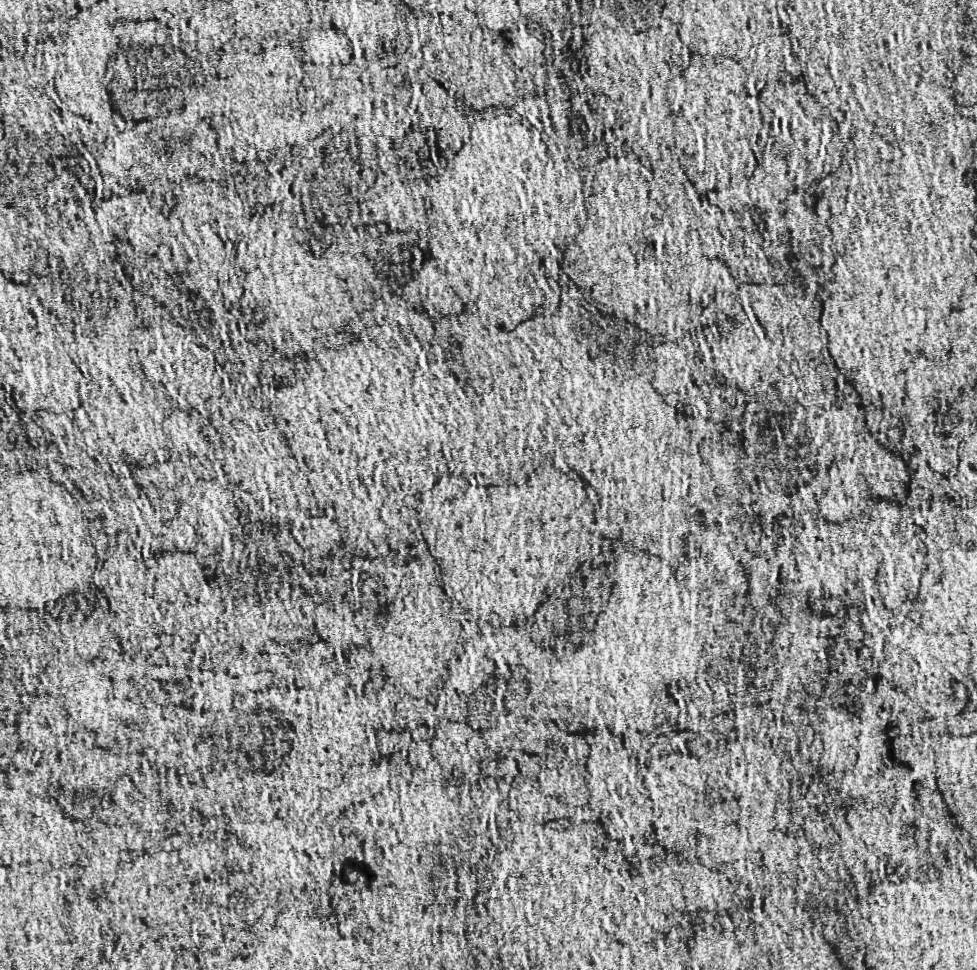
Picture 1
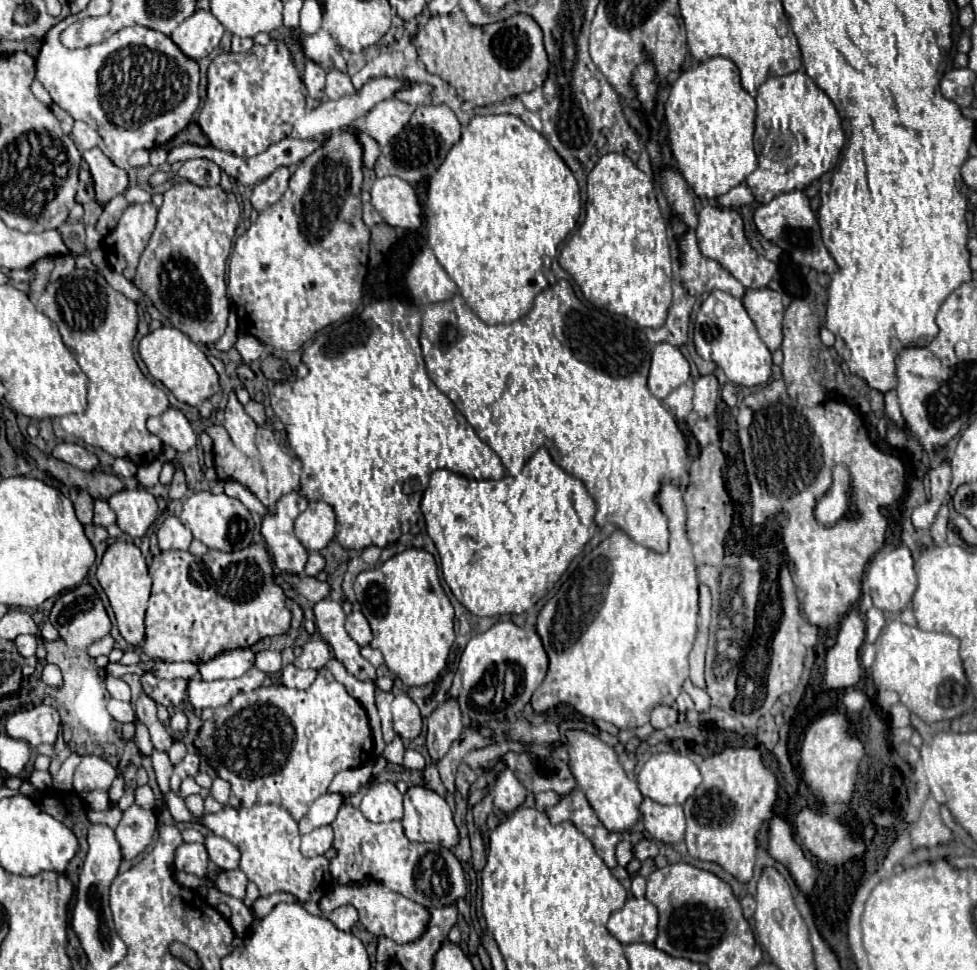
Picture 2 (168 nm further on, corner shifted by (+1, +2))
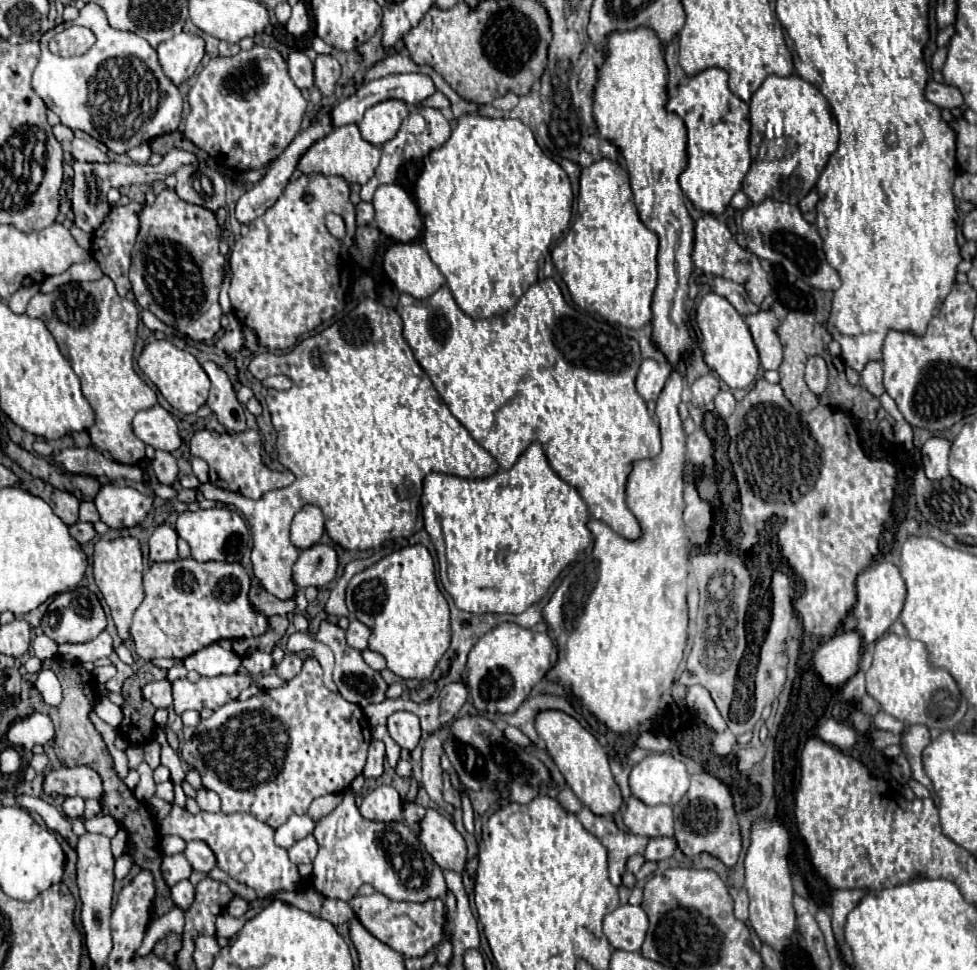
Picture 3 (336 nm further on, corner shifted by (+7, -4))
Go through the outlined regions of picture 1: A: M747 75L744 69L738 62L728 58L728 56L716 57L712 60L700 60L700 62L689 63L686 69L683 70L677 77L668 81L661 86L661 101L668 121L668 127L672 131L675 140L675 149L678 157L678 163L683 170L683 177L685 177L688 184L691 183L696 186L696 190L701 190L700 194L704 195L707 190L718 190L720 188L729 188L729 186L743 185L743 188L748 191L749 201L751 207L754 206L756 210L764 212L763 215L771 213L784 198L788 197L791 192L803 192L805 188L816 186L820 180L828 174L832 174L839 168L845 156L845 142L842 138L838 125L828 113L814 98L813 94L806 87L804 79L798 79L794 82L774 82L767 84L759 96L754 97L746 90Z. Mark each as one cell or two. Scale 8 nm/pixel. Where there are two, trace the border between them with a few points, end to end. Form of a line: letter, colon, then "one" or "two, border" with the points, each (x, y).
A: two, border (757, 97), (763, 125), (754, 147), (756, 166), (742, 183)

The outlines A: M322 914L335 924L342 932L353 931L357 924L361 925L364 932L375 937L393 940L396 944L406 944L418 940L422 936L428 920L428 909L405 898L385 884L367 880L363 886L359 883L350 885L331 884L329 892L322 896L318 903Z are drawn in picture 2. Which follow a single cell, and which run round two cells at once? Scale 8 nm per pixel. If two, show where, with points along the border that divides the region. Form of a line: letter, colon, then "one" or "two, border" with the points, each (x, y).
A: two, border (325, 915), (336, 907), (349, 904), (357, 912), (358, 923)

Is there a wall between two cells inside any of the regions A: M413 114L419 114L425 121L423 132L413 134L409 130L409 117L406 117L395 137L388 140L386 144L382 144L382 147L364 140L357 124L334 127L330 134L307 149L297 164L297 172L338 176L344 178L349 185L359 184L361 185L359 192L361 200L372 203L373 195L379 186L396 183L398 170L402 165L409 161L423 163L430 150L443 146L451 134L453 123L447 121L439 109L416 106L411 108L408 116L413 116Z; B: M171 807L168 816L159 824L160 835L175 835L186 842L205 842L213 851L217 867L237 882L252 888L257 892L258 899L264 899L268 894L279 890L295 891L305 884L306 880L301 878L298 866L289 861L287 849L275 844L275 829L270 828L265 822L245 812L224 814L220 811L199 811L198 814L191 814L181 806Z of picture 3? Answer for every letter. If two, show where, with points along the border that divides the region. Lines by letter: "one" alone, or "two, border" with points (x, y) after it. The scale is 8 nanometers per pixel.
A: two, border (381, 147), (378, 165), (370, 178), (361, 185)
B: one

